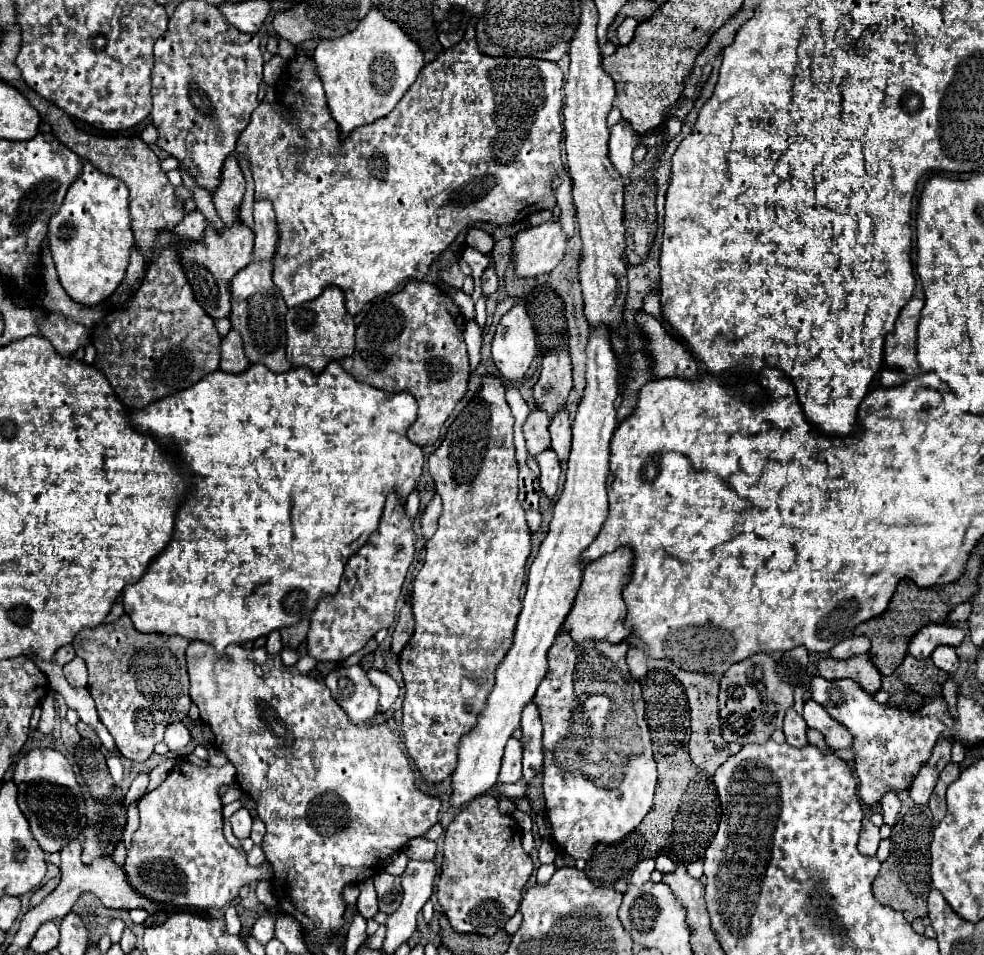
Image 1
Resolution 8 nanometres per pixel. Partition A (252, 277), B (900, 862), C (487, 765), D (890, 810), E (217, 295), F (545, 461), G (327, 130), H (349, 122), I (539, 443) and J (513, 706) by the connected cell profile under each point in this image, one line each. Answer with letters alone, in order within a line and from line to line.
A
B
C J
D
E
F
G
H
I

